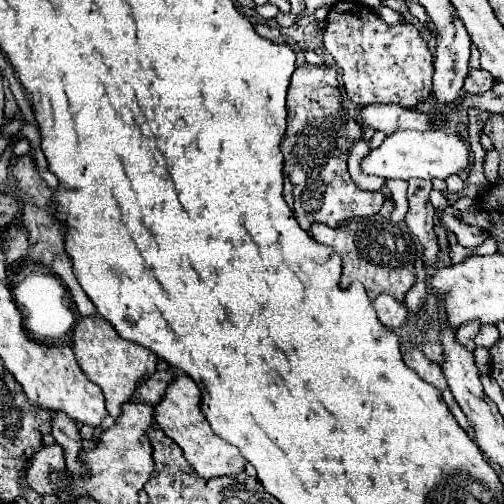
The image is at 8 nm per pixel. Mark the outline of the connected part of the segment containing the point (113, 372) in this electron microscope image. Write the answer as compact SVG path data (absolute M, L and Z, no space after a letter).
M101 316L81 318L73 328L71 342L73 342L73 352L81 370L91 382L95 382L103 390L107 414L113 418L119 418L121 404L133 396L135 388L141 384L143 378L151 378L155 374L157 356L151 350L143 348L141 344L127 342L121 336L117 336L113 326Z

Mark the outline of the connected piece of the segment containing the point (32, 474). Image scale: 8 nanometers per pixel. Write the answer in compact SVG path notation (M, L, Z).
M59 444L43 446L27 466L27 482L39 494L53 494L53 484L49 480L51 470L65 468L65 454Z

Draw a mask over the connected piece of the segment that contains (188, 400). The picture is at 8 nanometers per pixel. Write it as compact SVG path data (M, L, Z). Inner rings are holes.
M177 374L167 388L165 396L161 402L155 406L155 422L157 426L181 446L183 456L191 464L191 468L201 476L201 478L213 478L213 476L225 476L225 474L237 474L245 470L247 460L237 452L235 446L227 444L207 424L207 420L201 414L199 408L199 388L197 384L187 376L187 374Z

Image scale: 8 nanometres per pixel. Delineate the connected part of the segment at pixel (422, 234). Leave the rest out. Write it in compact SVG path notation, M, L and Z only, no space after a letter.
M411 180L409 182L409 210L405 214L405 224L407 228L419 238L419 242L425 248L425 264L433 266L439 246L437 246L437 236L435 236L435 208L429 202L429 192L431 192L431 180Z

